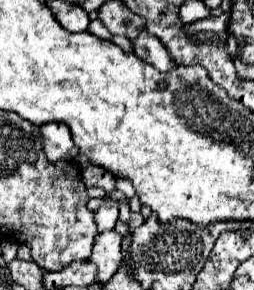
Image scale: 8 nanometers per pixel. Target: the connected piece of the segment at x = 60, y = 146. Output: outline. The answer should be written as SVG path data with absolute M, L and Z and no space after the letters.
M52 122L40 125L40 135L44 143L44 153L50 163L56 163L60 159L72 161L79 154L79 150L72 143L70 131L64 123Z

